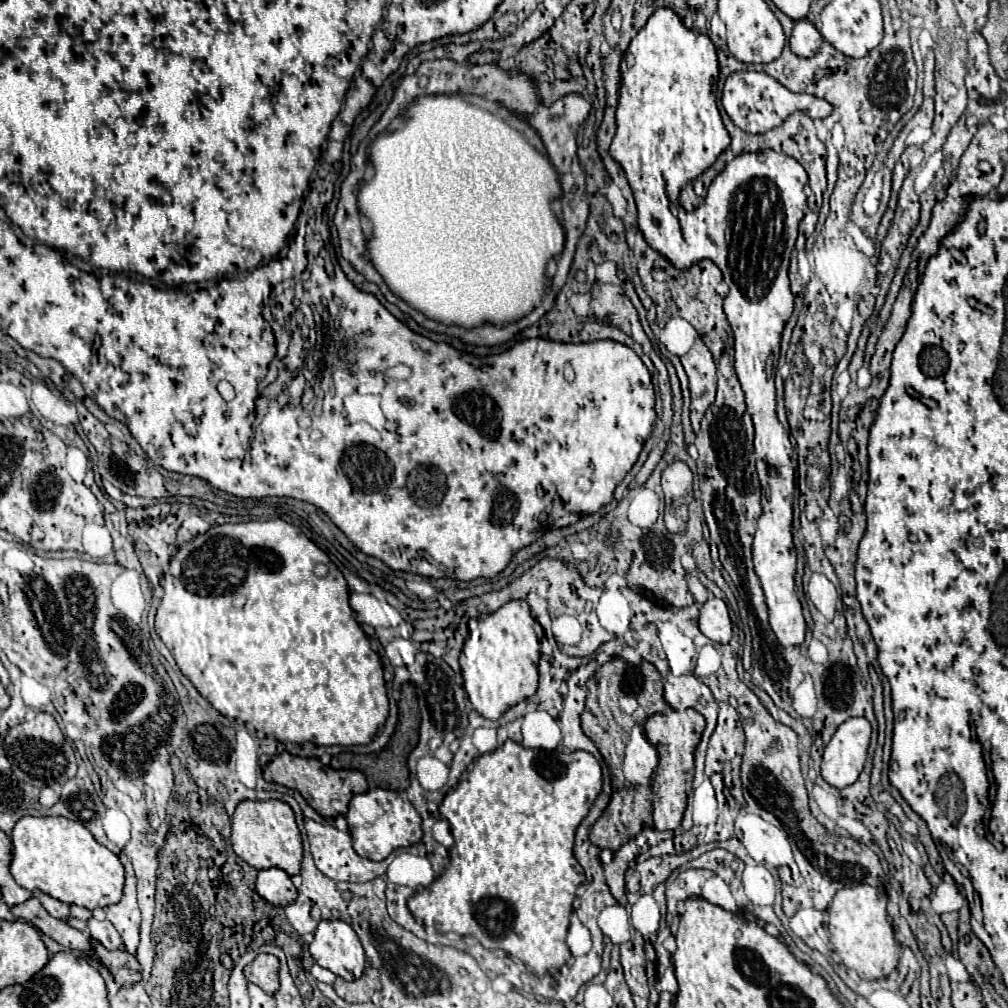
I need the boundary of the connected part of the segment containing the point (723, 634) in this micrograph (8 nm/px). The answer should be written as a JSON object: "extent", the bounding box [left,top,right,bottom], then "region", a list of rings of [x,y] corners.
{"extent":[698,598,732,644],"region":[[[718,598],[708,600],[700,608],[698,624],[700,624],[700,632],[712,642],[728,644],[728,640],[732,638],[732,622],[728,616],[728,606]]]}

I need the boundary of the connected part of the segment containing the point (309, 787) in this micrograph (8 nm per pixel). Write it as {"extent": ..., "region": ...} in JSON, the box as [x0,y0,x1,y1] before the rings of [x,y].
{"extent":[262,752,368,820],"region":[[[288,752],[274,756],[274,760],[264,768],[262,774],[266,782],[276,782],[292,790],[298,790],[304,796],[304,800],[326,820],[334,820],[336,816],[346,814],[352,796],[368,790],[366,776],[358,770],[334,770],[330,766],[324,766],[316,758],[298,758]]]}

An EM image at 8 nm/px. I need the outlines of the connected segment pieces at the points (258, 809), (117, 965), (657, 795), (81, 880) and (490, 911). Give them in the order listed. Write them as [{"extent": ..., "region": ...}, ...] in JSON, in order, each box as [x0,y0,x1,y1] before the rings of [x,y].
[{"extent":[232,800,302,876],"region":[[[242,800],[232,814],[232,848],[236,856],[256,870],[278,866],[290,876],[298,874],[302,862],[302,836],[294,820],[294,810],[280,800]]]},{"extent":[92,940,142,984],"region":[[[92,940],[92,946],[94,946],[94,954],[114,974],[118,984],[134,984],[142,978],[142,968],[140,968],[138,960],[124,948],[106,950],[98,940]]]},{"extent":[644,708,706,830],"region":[[[688,708],[682,712],[670,710],[670,714],[654,714],[646,720],[644,730],[648,740],[658,750],[658,766],[652,774],[653,826],[656,830],[676,830],[682,824],[686,810],[686,790],[692,788],[694,776],[694,750],[706,728],[706,720],[700,712]]]},{"extent":[10,816,124,910],"region":[[[24,816],[16,822],[10,840],[12,840],[10,874],[22,888],[30,892],[34,892],[36,888],[56,900],[64,900],[66,904],[76,904],[88,910],[106,908],[122,898],[124,886],[122,862],[114,852],[98,844],[90,830],[86,830],[80,822],[62,816],[46,818]]]},{"extent":[408,740,602,976],"region":[[[506,740],[496,752],[482,754],[474,760],[466,780],[450,790],[440,804],[440,814],[450,822],[450,832],[454,836],[450,864],[428,888],[422,888],[408,900],[412,916],[424,926],[432,926],[440,932],[474,936],[484,948],[504,950],[520,958],[536,976],[564,966],[572,956],[566,934],[576,890],[584,882],[584,870],[572,852],[574,834],[602,792],[600,762],[592,754],[578,750],[578,756],[584,756],[584,770],[580,772],[578,768],[578,772],[572,772],[574,780],[570,784],[564,782],[558,786],[550,786],[550,780],[538,770],[544,756],[548,754]]]}]

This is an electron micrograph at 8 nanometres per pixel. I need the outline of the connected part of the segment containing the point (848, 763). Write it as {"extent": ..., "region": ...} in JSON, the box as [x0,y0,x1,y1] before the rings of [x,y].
{"extent":[822,718,870,788],"region":[[[848,718],[838,726],[822,756],[822,776],[836,788],[854,784],[864,768],[870,746],[870,722],[866,718]]]}

